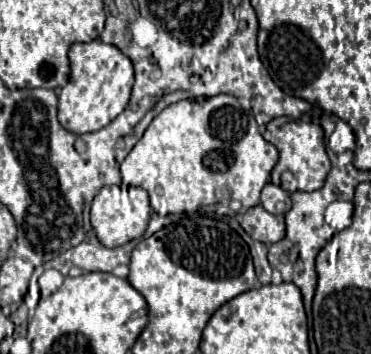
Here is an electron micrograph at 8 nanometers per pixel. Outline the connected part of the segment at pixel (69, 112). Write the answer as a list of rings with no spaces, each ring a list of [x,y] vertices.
[[[92,40],[88,44],[74,44],[70,48],[70,80],[58,96],[58,120],[72,134],[88,134],[110,124],[128,104],[134,70],[128,56],[116,46]]]

